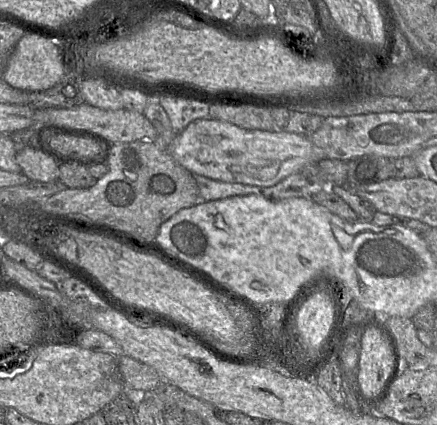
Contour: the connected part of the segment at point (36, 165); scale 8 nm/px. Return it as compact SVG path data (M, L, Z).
M19 147L16 160L30 181L51 182L59 179L59 164L40 148Z

